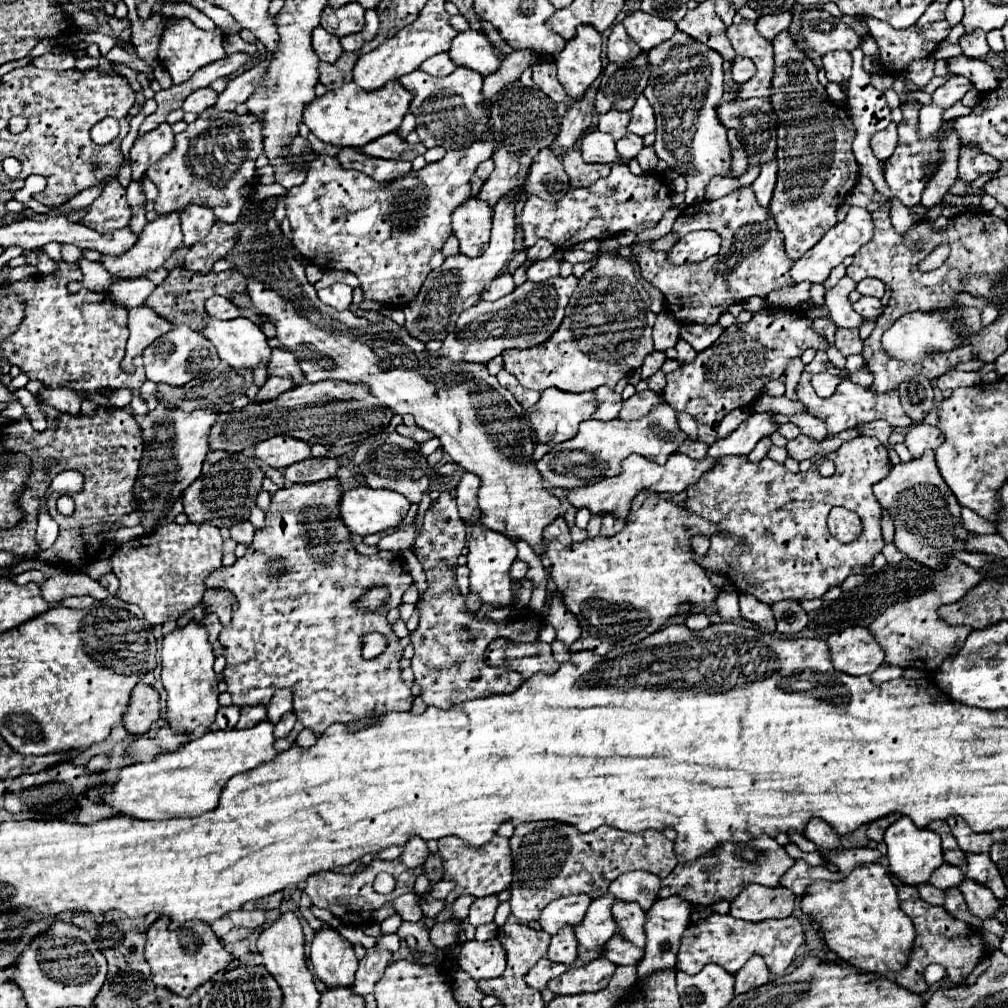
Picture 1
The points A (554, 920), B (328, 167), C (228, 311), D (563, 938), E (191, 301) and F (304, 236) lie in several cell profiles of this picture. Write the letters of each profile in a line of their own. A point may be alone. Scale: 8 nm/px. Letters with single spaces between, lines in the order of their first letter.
A
B F
C
D
E

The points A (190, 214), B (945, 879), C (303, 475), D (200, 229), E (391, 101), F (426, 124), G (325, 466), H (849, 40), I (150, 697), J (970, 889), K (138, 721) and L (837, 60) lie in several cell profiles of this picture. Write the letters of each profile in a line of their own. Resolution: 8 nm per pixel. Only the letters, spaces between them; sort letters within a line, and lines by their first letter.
A D
B
C G
E
F
H
I K
J
L

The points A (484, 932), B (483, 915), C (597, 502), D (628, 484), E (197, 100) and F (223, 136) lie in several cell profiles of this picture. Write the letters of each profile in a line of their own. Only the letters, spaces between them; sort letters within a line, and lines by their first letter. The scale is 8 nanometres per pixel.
A
B
C D
E
F

